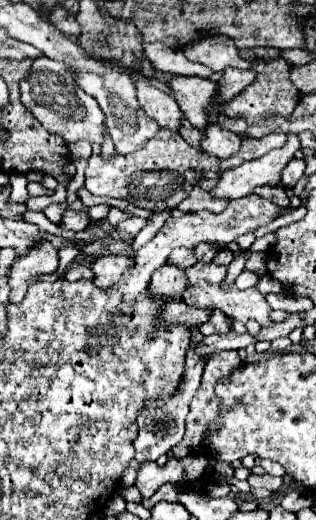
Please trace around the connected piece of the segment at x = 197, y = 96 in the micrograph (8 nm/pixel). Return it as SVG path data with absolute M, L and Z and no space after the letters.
M175 75L169 81L169 87L173 91L173 97L177 99L183 115L199 129L205 129L205 123L211 121L211 117L205 113L207 107L213 107L213 95L217 89L217 83L191 75Z

